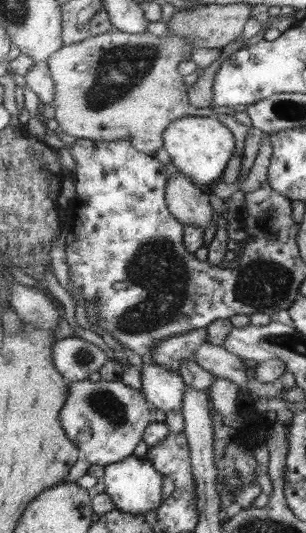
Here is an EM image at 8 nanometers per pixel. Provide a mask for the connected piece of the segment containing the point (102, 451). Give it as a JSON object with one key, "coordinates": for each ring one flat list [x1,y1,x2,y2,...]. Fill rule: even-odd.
{"coordinates":[[89,379,69,382,67,388,69,395,59,419,66,436,83,451,85,459,91,464,105,466,129,457,151,423,151,411,139,389,128,387,122,381,103,379,97,383]]}

